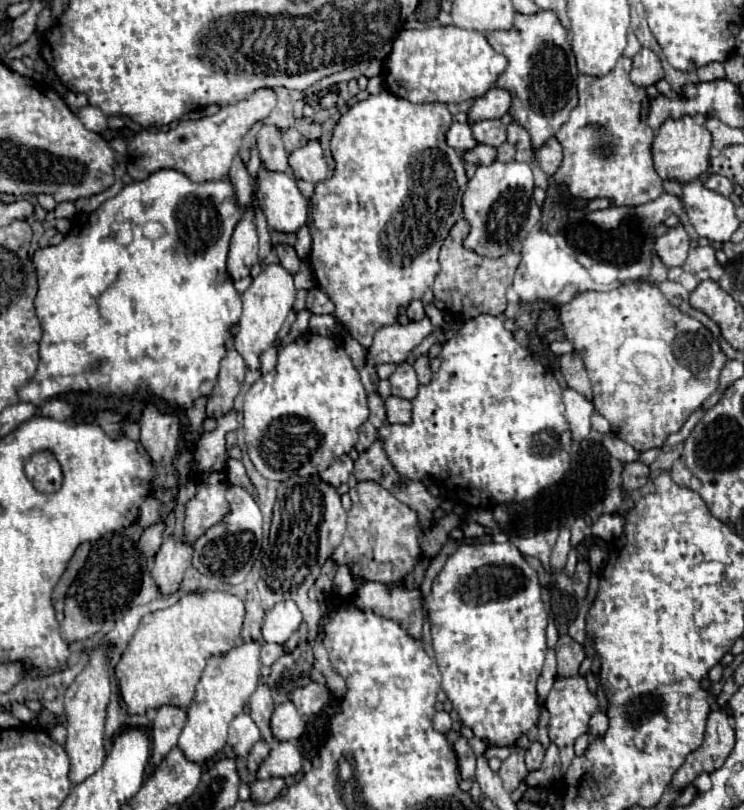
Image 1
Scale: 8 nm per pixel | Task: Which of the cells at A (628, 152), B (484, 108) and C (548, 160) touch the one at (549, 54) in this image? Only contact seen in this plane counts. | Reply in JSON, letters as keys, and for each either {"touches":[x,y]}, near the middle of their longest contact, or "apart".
{"A":{"touches":[574,107]},"B":{"touches":[510,92]},"C":{"touches":[544,143]}}

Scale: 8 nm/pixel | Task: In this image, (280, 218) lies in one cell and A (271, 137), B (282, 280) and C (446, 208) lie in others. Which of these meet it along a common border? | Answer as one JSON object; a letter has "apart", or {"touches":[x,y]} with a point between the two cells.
{"A":{"touches":[273,171]},"B":"apart","C":{"touches":[308,211]}}

